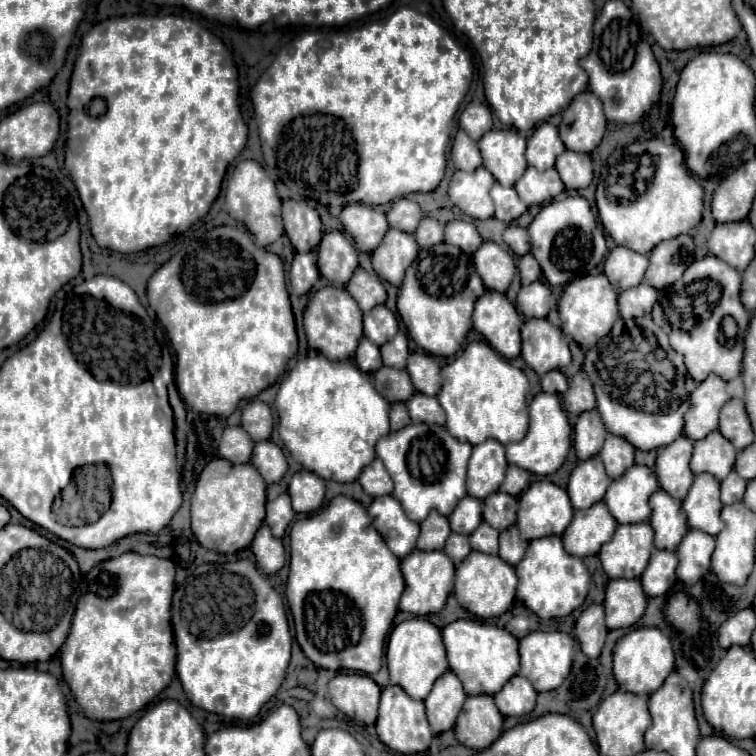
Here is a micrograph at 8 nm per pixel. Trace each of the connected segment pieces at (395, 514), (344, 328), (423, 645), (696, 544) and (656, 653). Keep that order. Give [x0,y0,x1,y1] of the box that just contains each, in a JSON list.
[[368,495,420,559],[304,287,362,359],[386,619,448,699],[676,529,714,585],[614,627,674,695]]

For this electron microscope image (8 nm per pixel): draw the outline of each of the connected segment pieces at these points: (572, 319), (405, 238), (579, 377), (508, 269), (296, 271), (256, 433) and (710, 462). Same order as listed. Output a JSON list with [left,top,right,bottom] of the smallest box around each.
[[558,275,618,349],[372,229,418,287],[564,371,596,415],[472,241,516,293],[290,251,320,295],[242,401,274,441],[690,431,736,481]]

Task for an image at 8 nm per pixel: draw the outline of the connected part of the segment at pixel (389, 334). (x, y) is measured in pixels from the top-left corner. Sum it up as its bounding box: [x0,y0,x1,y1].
[364,307,398,347]

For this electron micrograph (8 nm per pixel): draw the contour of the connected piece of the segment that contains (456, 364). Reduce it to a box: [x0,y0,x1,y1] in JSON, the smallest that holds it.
[438,343,528,445]

